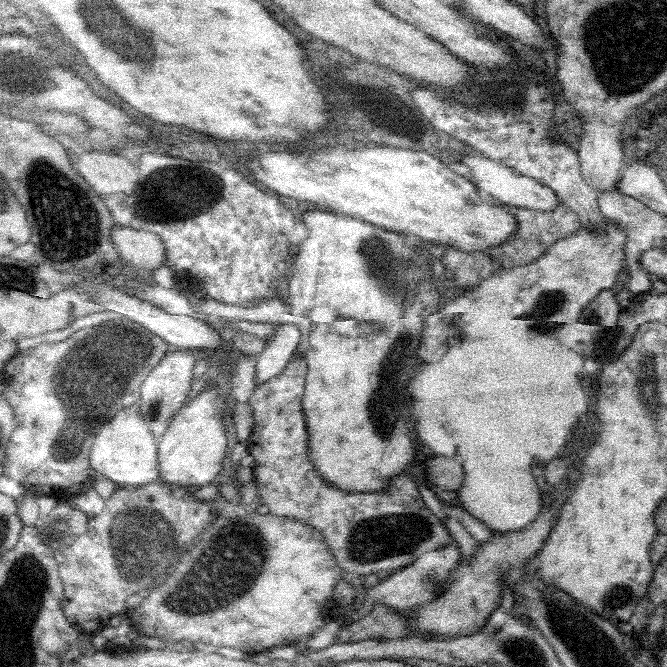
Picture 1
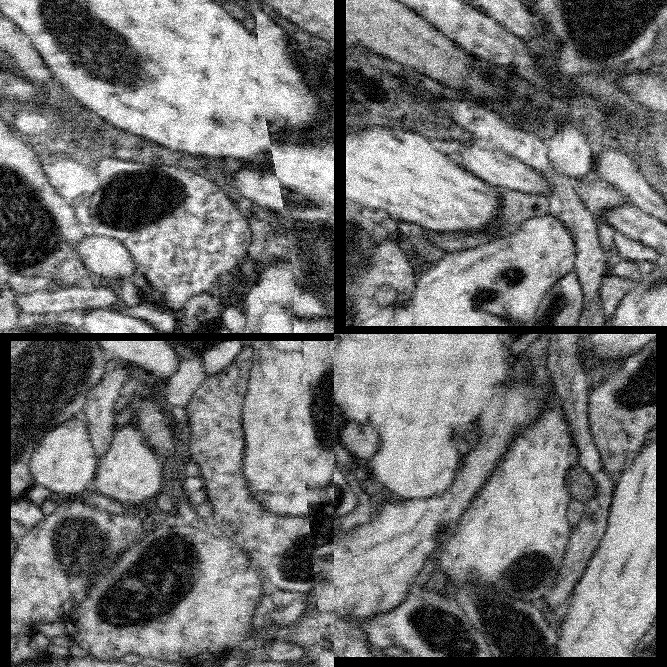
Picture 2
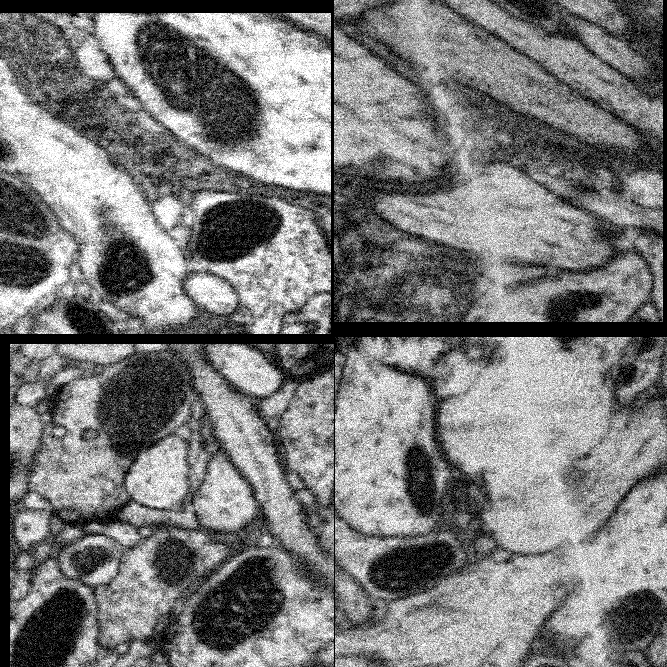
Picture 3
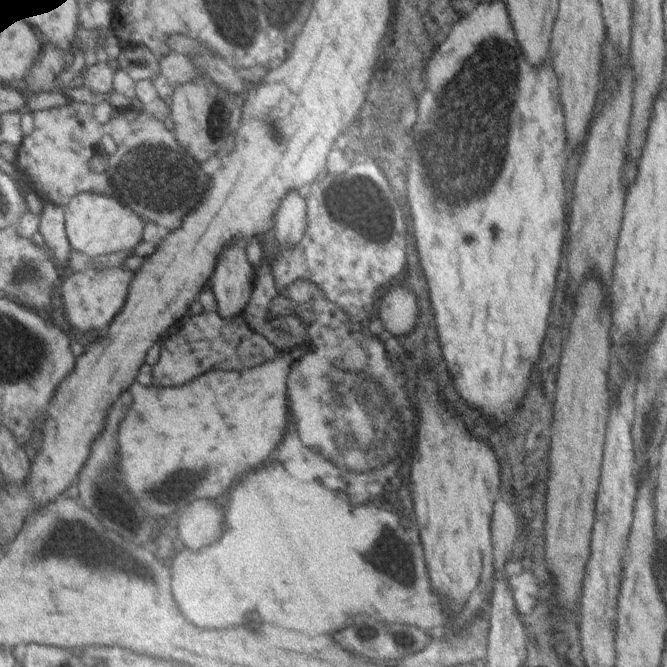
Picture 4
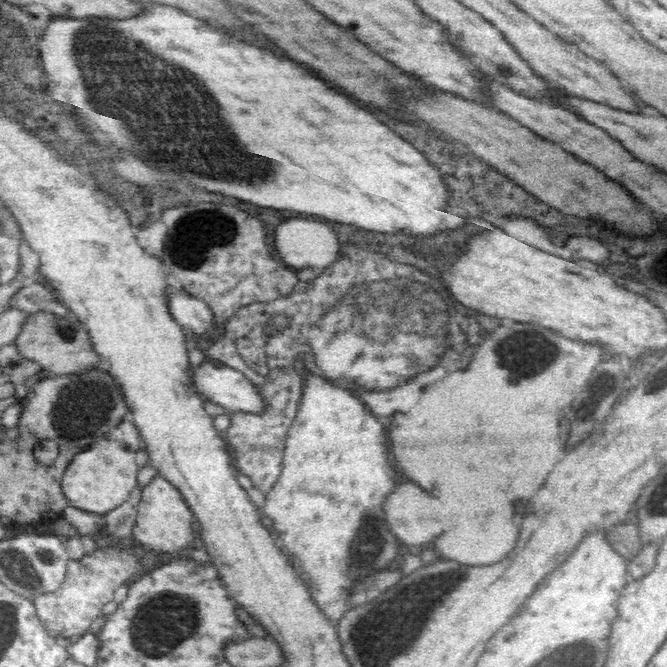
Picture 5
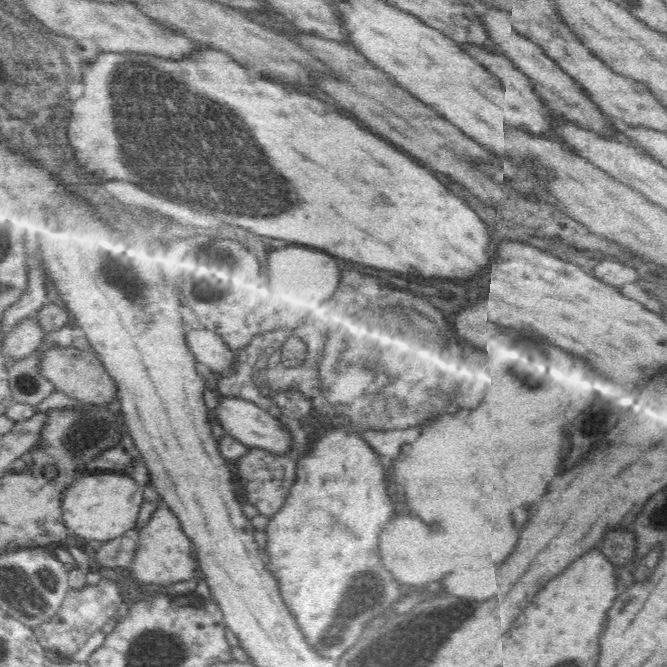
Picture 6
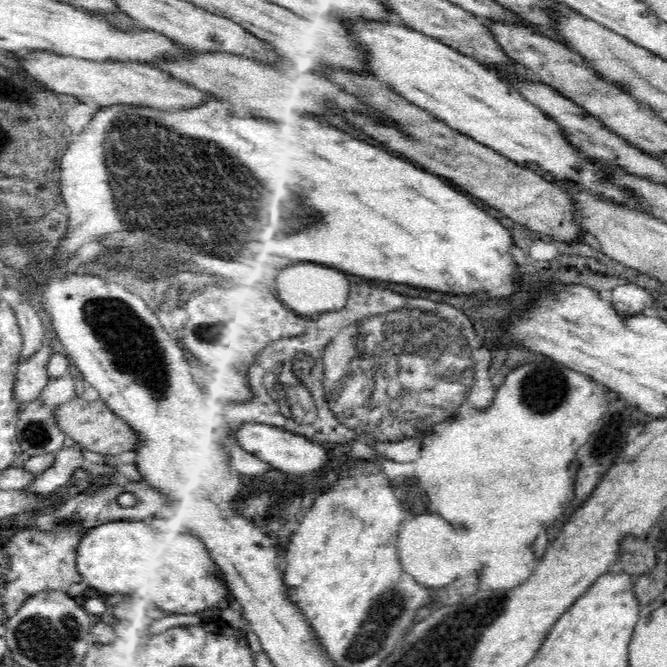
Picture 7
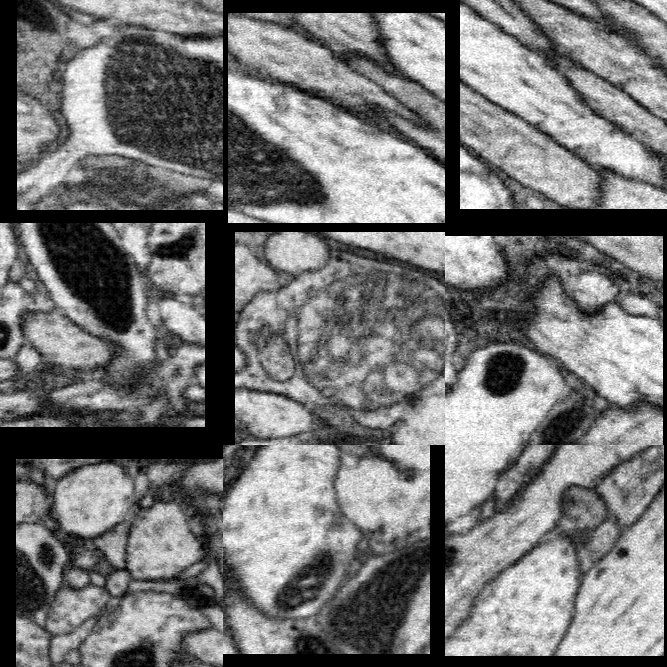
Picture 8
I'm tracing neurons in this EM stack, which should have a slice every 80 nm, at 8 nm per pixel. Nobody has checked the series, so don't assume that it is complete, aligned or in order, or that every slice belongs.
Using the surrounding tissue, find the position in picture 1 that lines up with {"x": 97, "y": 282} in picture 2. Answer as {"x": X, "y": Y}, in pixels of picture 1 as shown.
{"x": 138, "y": 279}

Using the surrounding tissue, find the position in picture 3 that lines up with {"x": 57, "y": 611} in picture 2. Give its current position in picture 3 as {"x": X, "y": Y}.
{"x": 157, "y": 628}

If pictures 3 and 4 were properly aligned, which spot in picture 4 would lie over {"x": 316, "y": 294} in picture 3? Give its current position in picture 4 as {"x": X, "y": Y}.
{"x": 337, "y": 305}

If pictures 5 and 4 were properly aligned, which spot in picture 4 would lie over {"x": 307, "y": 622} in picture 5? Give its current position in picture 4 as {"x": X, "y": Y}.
{"x": 54, "y": 471}

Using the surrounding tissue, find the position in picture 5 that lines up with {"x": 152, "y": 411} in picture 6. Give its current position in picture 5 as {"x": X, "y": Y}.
{"x": 144, "y": 385}

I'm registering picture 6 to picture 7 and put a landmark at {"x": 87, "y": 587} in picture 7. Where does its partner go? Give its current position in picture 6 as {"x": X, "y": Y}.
{"x": 66, "y": 539}

